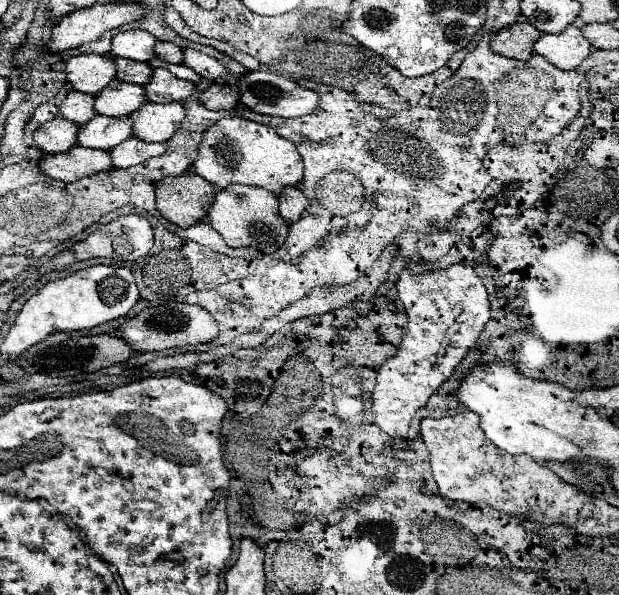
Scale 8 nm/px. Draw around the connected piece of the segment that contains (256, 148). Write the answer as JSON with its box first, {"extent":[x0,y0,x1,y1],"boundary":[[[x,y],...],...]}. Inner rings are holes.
{"extent":[193,116,303,196],"boundary":[[[239,116],[221,118],[203,134],[203,142],[199,146],[199,158],[195,160],[193,166],[199,176],[203,176],[211,184],[215,184],[219,190],[223,190],[231,184],[249,184],[249,186],[261,186],[261,188],[273,192],[275,196],[279,196],[285,186],[295,186],[303,180],[303,160],[301,160],[295,144],[281,138],[271,126],[263,126],[263,124],[251,122],[251,120],[245,120]]]}

